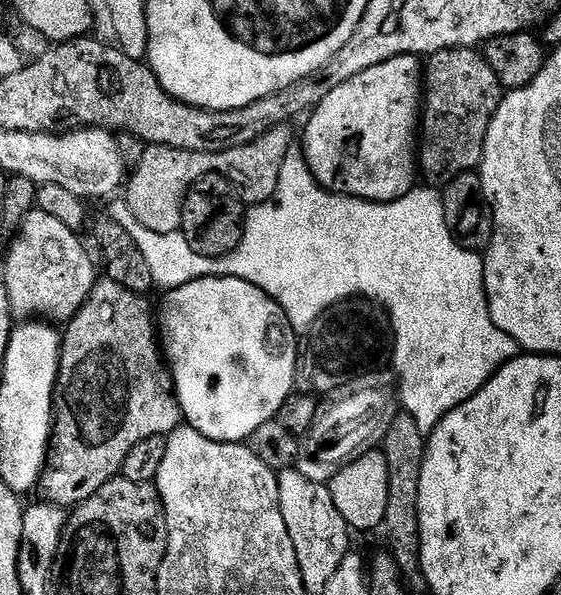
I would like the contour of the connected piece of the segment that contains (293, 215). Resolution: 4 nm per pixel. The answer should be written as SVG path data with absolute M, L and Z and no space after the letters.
M294 147L290 149L287 159L283 159L283 168L279 170L279 187L275 187L275 195L271 195L271 199L267 199L261 205L252 206L246 212L245 230L241 236L239 247L235 247L235 251L231 251L225 257L210 257L199 251L191 251L188 239L180 231L176 233L149 231L147 227L143 227L135 219L135 211L131 211L129 204L123 199L117 199L112 202L114 205L110 207L108 216L115 223L119 223L119 227L123 227L123 231L127 231L127 235L131 235L131 239L135 239L135 243L139 246L139 251L143 251L143 255L147 258L147 263L151 266L153 284L158 290L161 288L161 291L178 289L195 279L203 279L204 277L238 277L255 287L259 287L259 291L263 291L271 300L279 303L279 307L285 312L291 327L298 335L308 334L313 324L328 309L332 309L334 305L340 305L342 301L361 298L380 305L388 313L390 322L395 326L395 344L391 349L391 369L397 372L397 381L401 384L401 389L399 388L400 408L408 416L413 417L417 426L428 435L433 432L433 428L448 413L455 411L455 407L459 407L467 399L471 399L471 395L478 393L508 361L518 356L519 346L515 343L515 339L511 339L511 335L507 335L503 331L499 331L499 327L495 327L495 323L489 314L489 304L485 294L484 256L480 253L473 253L470 249L464 249L453 238L451 231L447 227L441 193L433 187L424 188L414 187L412 191L407 195L403 195L397 201L383 202L360 201L357 197L345 197L341 193L331 193L328 189L324 189L315 179L311 167L305 162L304 152L300 148Z

